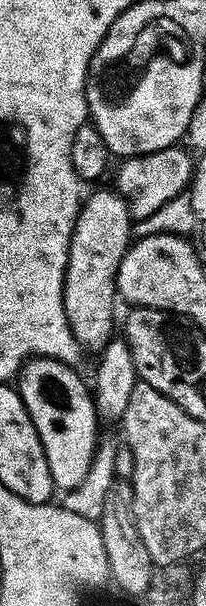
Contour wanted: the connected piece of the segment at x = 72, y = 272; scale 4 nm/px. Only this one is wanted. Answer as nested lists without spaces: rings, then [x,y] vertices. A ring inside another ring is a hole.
[[[93,193],[84,198],[73,225],[74,239],[69,243],[69,262],[65,268],[65,318],[73,338],[82,350],[101,351],[113,333],[113,300],[118,300],[117,272],[125,258],[126,242],[100,241],[97,237],[125,237],[131,229],[120,223],[130,220],[128,204],[120,196]],[[80,237],[85,237],[80,241]],[[93,237],[93,238],[89,238]]]

